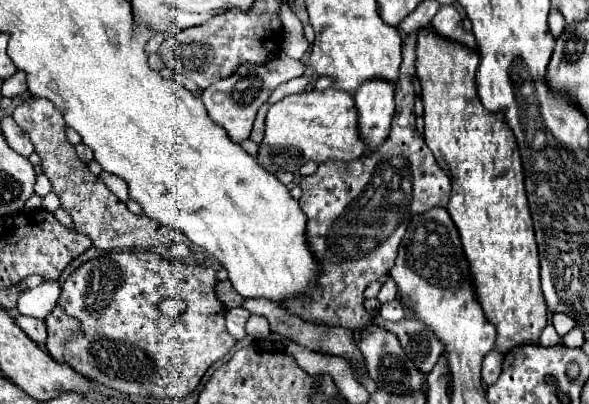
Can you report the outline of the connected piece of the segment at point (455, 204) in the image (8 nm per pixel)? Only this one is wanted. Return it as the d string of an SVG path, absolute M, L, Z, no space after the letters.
M430 26L418 30L416 74L422 84L422 100L424 100L424 122L426 122L424 140L452 180L452 196L446 208L460 232L480 304L488 320L498 330L496 350L506 354L510 348L518 344L534 344L538 340L540 330L546 326L548 308L540 290L540 262L532 218L528 210L528 198L524 190L524 168L520 148L516 144L516 136L512 134L510 126L504 122L504 116L488 114L488 110L484 110L484 106L480 104L474 80L476 68L478 68L476 50L458 44L454 40L448 40L444 36L438 36L436 30L430 30Z

